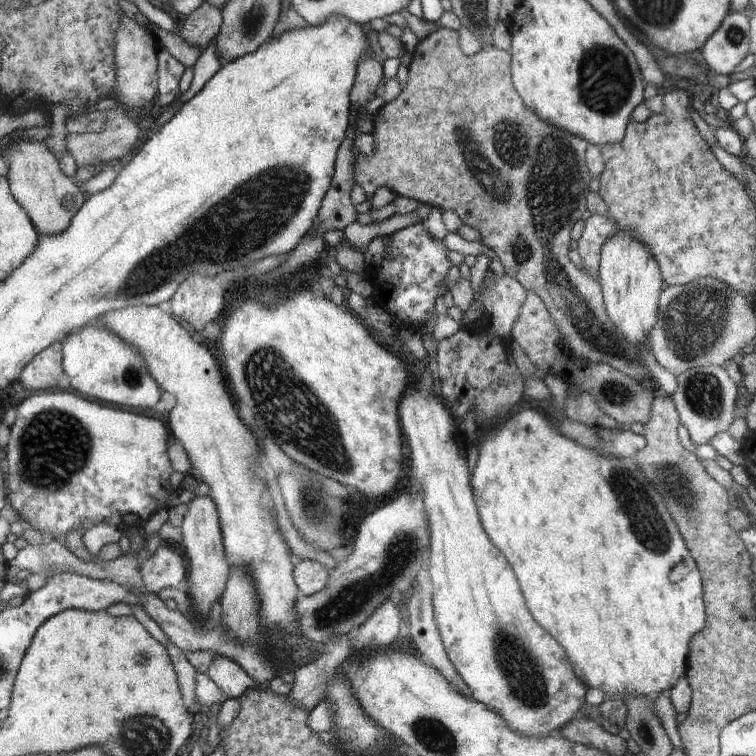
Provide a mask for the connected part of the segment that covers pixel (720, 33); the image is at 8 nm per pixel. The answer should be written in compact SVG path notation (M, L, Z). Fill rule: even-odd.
M728 13L716 32L701 46L709 68L718 74L734 72L748 55L750 29L749 13Z

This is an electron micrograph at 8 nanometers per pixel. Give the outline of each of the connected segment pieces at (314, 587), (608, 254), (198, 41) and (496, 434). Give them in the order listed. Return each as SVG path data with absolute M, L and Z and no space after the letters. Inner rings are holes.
M304 559L293 565L293 576L300 595L305 597L318 594L328 584L329 568L312 559Z
M618 232L608 238L602 246L599 273L597 274L600 290L604 297L604 308L610 316L616 330L636 348L646 345L646 336L658 322L659 296L666 286L658 268L658 262L650 254L650 250L632 238L628 232Z
M203 2L180 26L178 36L184 38L190 46L206 50L222 26L222 13L216 6Z
M534 408L518 410L513 417L506 416L494 428L480 429L479 432L482 434L479 434L478 460L472 470L472 488L480 522L490 542L504 554L513 568L534 620L544 630L548 630L558 640L558 644L562 644L578 680L582 680L587 688L602 690L606 698L610 699L644 696L654 700L662 692L670 691L686 674L690 640L706 626L703 586L700 570L678 532L676 522L672 520L666 502L656 492L652 482L642 474L642 468L636 466L634 458L608 458L596 449L580 446L578 442L562 436L551 417L544 416ZM672 574L680 574L680 578L672 580Z

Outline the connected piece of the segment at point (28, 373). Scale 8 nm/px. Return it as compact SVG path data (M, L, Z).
M56 341L28 361L18 382L28 390L50 390L66 386L62 359L62 344Z

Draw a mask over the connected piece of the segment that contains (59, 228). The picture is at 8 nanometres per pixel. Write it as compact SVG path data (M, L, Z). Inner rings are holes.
M19 134L11 137L8 146L8 184L16 202L24 208L38 234L56 236L62 234L72 217L82 208L84 194L74 184L73 179L64 176L60 170L60 161L52 152L48 152L43 141L20 140Z

